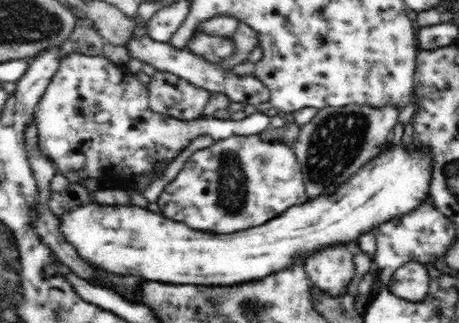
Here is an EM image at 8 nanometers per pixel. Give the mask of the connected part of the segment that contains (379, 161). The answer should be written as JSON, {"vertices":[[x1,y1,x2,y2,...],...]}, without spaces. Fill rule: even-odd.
{"vertices":[[390,145,383,153,376,156,359,168,338,187,333,194,321,194,300,205,291,206,279,217,271,218,265,224,251,226,241,232,231,234,213,234,202,230,193,230,182,222,175,222,148,208,131,204,102,205,89,203,70,208,59,218,59,228,63,238,75,249,75,252,92,267,106,270,117,276,138,276,149,282,165,284,186,284,203,286,229,286,260,281,265,276,289,268,295,264,299,256,309,256,327,246,339,246,359,240,361,234,371,232,375,226,389,222,391,218,399,218,417,211,419,206,430,200,429,184,431,184,433,157,431,153,419,149,417,145,403,147]]}

